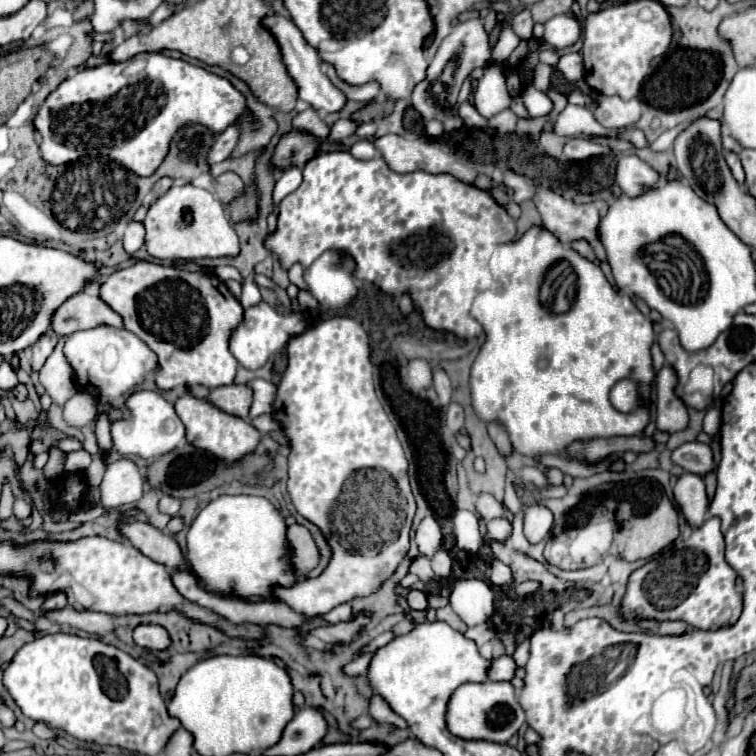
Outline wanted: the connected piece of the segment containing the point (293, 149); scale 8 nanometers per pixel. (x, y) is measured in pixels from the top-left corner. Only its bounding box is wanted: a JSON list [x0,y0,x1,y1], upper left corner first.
[273,130,319,170]

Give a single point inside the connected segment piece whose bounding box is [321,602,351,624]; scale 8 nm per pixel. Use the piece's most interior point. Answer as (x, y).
(342, 613)

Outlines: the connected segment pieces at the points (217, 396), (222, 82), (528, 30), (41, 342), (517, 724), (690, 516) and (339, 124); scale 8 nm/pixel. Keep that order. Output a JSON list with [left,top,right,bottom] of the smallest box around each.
[[207,384,253,418],[35,54,251,176],[511,10,533,40],[31,334,57,372],[447,682,525,744],[673,472,707,528],[329,118,357,142]]

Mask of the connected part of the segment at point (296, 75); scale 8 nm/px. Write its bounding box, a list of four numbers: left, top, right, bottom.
[263,14,347,112]

